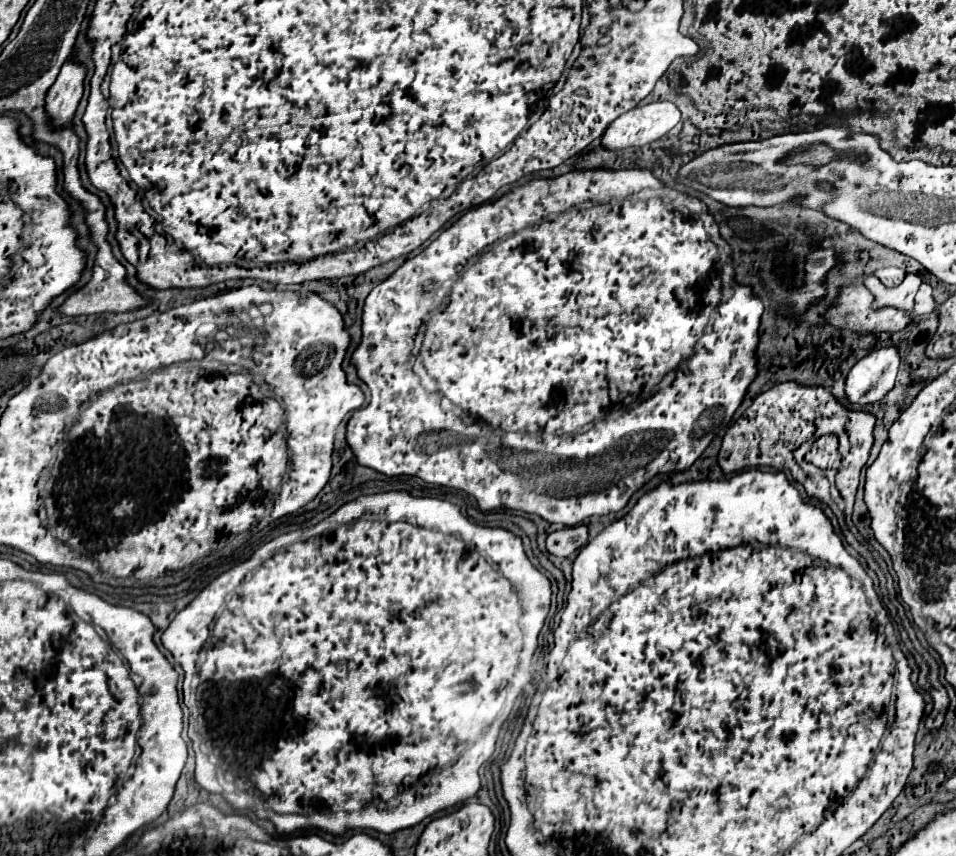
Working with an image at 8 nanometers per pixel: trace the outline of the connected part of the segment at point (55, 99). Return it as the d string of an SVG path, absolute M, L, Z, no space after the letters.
M68 60L62 66L56 82L50 86L46 94L46 114L54 130L62 130L64 124L72 122L78 102L82 98L84 76L86 70Z

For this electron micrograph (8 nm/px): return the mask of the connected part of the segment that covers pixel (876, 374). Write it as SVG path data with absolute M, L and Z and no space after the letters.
M898 346L876 348L860 358L846 378L846 396L850 402L870 404L888 394L894 386L900 366Z

